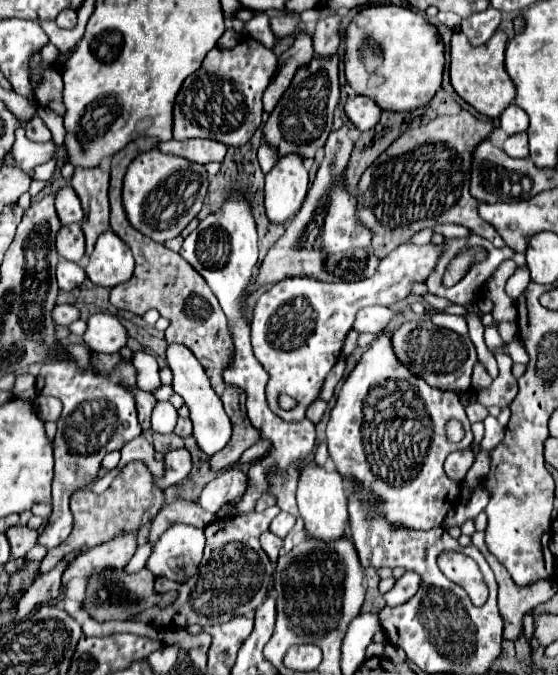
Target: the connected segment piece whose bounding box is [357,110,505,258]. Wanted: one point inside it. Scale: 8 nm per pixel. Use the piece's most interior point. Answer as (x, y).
(422, 179)

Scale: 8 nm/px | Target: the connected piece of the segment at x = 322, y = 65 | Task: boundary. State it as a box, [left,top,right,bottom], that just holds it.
[263,56,339,160]

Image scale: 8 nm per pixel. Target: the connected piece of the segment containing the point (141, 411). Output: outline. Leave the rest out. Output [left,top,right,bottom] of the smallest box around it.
[133,388,157,430]

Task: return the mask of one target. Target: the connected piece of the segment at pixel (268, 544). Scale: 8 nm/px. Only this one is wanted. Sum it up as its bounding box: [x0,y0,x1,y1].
[259,532,283,562]

